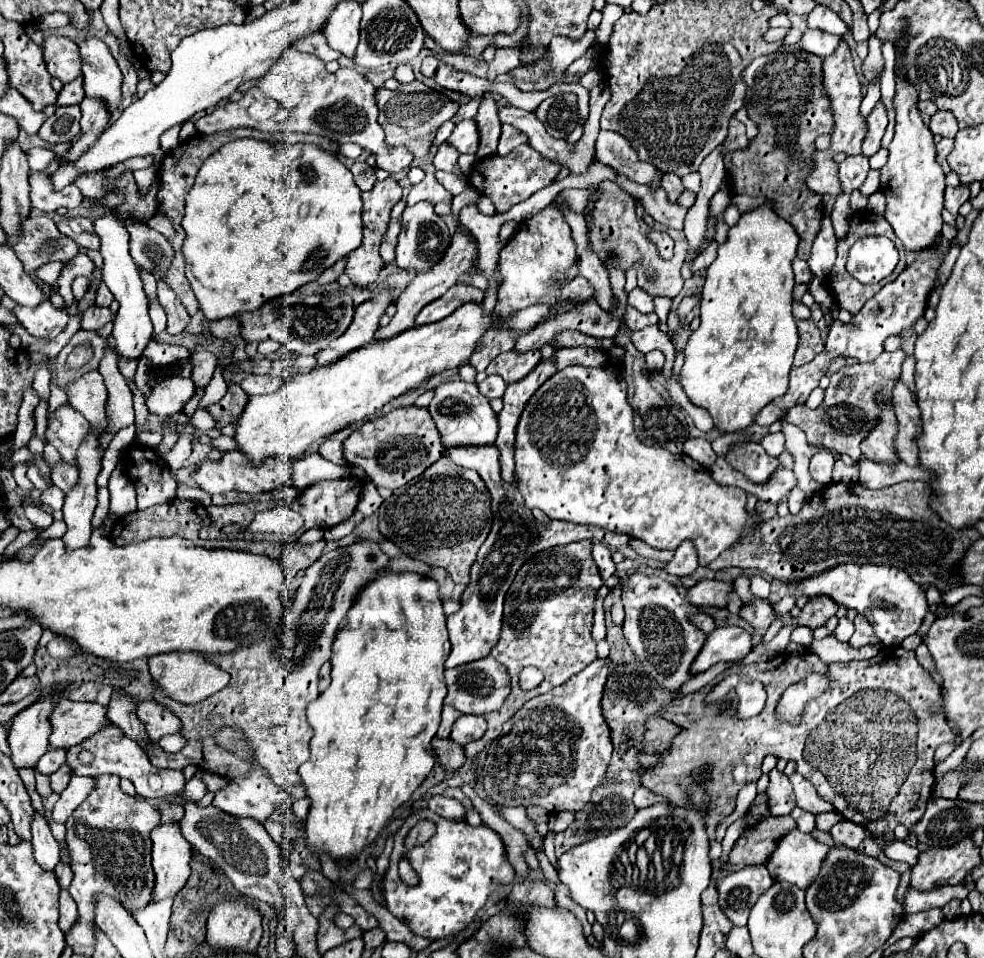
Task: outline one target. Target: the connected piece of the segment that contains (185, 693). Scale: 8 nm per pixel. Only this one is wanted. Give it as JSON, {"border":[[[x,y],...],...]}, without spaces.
{"border":[[[169,652],[169,654],[151,656],[149,672],[151,672],[153,680],[157,682],[157,686],[161,686],[161,690],[169,698],[173,698],[181,704],[197,704],[197,702],[205,700],[207,696],[225,688],[231,678],[225,670],[221,670],[215,664],[211,664],[209,660],[205,660],[205,656],[191,654],[191,652]]]}

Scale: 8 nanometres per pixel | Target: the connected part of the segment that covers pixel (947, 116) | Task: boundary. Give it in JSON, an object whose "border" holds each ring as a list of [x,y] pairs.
{"border":[[[939,110],[939,112],[935,112],[935,114],[931,116],[929,128],[931,128],[933,134],[947,136],[947,138],[955,138],[955,134],[959,132],[957,120],[955,120],[953,112],[949,112],[949,110]]]}

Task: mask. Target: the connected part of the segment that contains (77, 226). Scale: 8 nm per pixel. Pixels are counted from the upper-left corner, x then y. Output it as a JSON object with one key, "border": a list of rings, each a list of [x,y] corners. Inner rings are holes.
{"border":[[[65,216],[57,222],[57,228],[65,234],[71,236],[79,246],[83,248],[93,248],[99,250],[99,236],[93,230],[93,222],[89,218],[81,218],[81,216]]]}

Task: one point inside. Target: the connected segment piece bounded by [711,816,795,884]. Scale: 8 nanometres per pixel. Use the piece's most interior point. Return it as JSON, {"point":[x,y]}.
{"point":[755,844]}

